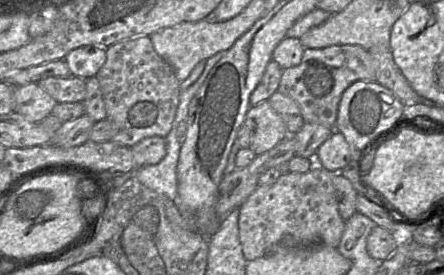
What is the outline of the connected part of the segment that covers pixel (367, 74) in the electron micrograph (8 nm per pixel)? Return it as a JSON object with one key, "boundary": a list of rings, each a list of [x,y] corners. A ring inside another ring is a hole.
{"boundary":[[[359,45],[305,48],[299,65],[283,69],[278,91],[292,98],[307,123],[335,128],[343,92],[355,81],[376,81],[377,60]]]}

